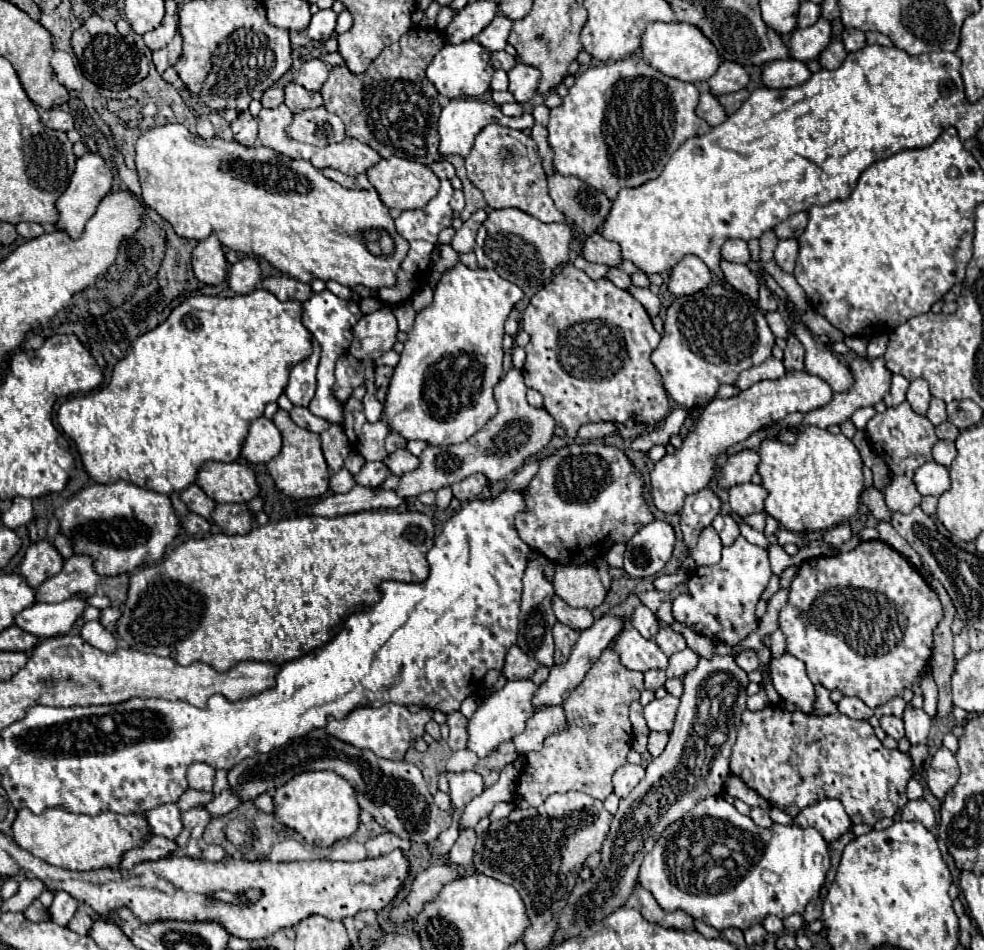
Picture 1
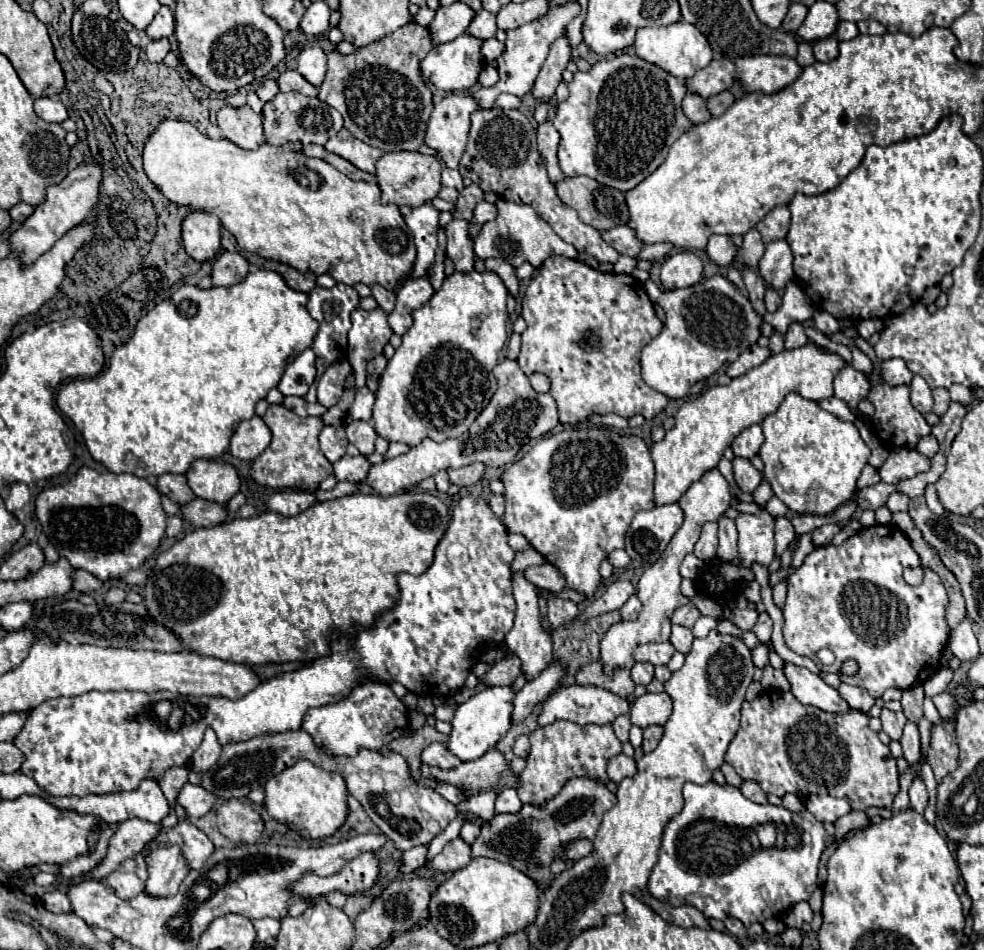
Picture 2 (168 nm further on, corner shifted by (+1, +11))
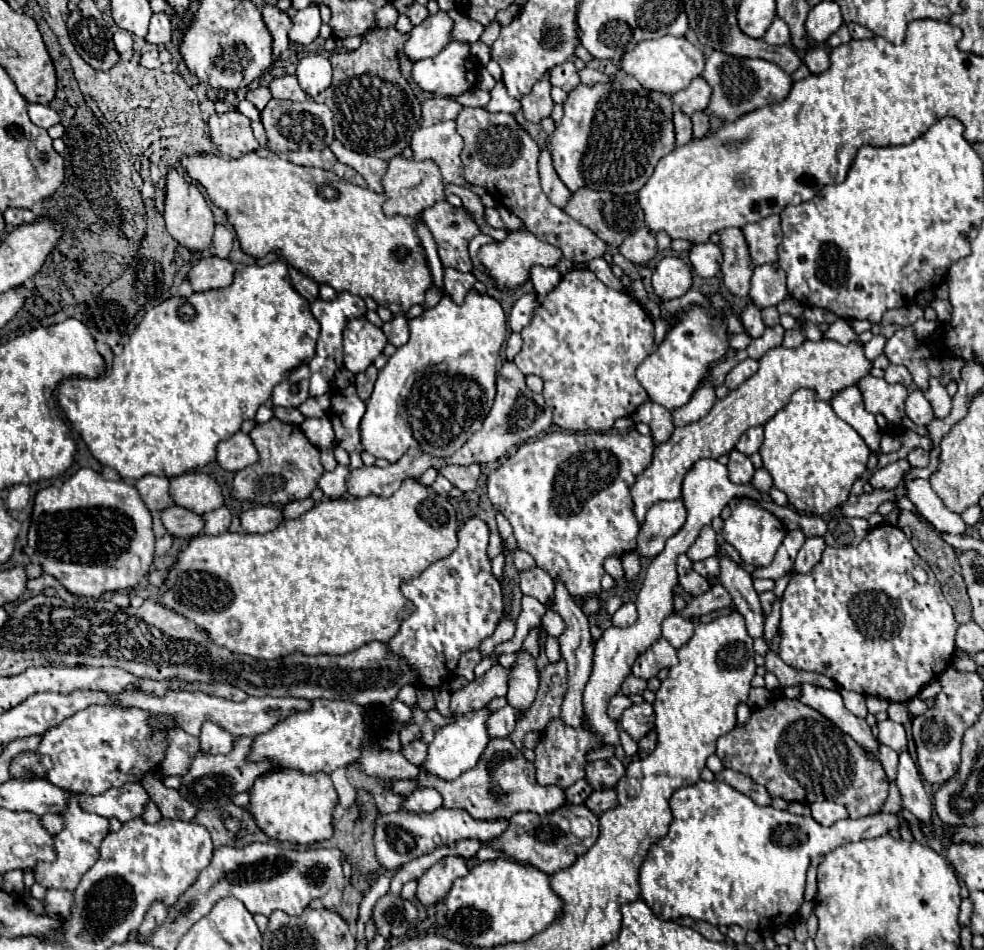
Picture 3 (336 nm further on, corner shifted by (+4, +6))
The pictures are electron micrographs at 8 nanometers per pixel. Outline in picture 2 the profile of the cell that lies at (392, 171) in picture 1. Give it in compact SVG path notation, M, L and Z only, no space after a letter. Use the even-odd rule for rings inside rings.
M391 152L383 154L377 162L377 182L383 192L381 202L417 208L433 200L441 190L441 164L435 156L425 156L421 152Z

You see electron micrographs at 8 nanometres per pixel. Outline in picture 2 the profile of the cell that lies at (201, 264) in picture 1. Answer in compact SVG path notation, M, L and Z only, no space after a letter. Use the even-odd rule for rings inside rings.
M191 210L181 224L183 246L197 262L213 260L221 248L221 220L203 210Z

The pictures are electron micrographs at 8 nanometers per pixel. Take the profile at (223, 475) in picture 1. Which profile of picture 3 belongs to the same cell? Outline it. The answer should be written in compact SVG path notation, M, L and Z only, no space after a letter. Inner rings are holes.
M184 473L170 479L170 495L176 505L186 507L198 515L224 505L220 485L206 473Z

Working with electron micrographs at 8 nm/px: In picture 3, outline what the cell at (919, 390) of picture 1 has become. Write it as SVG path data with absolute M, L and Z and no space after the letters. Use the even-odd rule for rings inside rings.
M912 389L908 399L906 399L906 415L916 423L916 425L928 425L934 419L932 407L924 393L920 389Z

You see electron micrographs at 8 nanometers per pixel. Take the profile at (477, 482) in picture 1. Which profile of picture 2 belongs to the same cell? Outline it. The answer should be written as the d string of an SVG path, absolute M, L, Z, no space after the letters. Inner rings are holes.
M473 462L469 466L447 470L447 472L449 472L449 478L451 478L453 484L457 484L457 486L473 486L473 484L477 484L481 480L481 476L485 472L485 464Z

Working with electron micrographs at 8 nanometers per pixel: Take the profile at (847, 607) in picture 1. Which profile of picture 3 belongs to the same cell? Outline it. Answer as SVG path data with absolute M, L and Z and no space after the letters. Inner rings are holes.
M882 523L882 525L874 527L874 529L870 529L868 535L854 547L826 547L820 563L810 573L796 573L790 579L790 583L788 583L788 587L786 587L784 595L782 595L782 619L780 619L780 637L782 639L780 639L778 655L790 667L826 675L828 679L832 679L842 689L850 689L850 691L856 691L860 695L876 695L876 697L882 697L882 699L888 699L888 701L902 701L904 703L904 701L910 701L912 697L916 697L926 683L930 683L942 671L946 671L946 667L952 661L952 653L954 653L956 629L958 629L958 623L954 621L952 607L948 605L948 601L946 601L946 597L942 593L942 587L940 587L938 579L934 577L934 573L930 571L930 567L918 557L918 553L912 549L908 537L898 527ZM916 565L920 565L928 573L928 581L924 585L916 583L914 577L912 577L912 571L914 571Z

